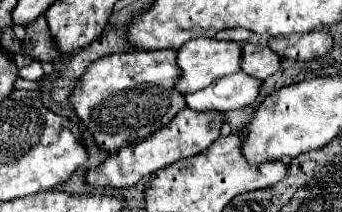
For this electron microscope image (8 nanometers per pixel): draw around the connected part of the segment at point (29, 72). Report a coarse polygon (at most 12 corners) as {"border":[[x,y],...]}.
{"border":[[32,61],[18,69],[18,77],[38,81],[42,79],[40,61]]}

